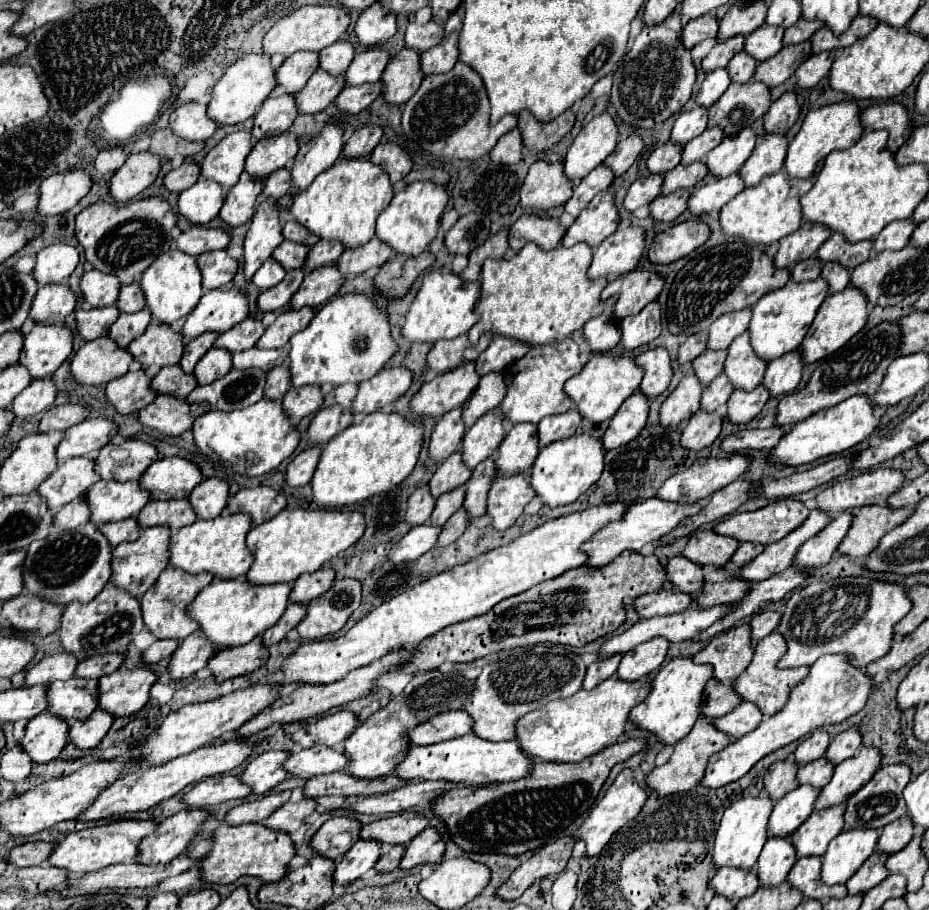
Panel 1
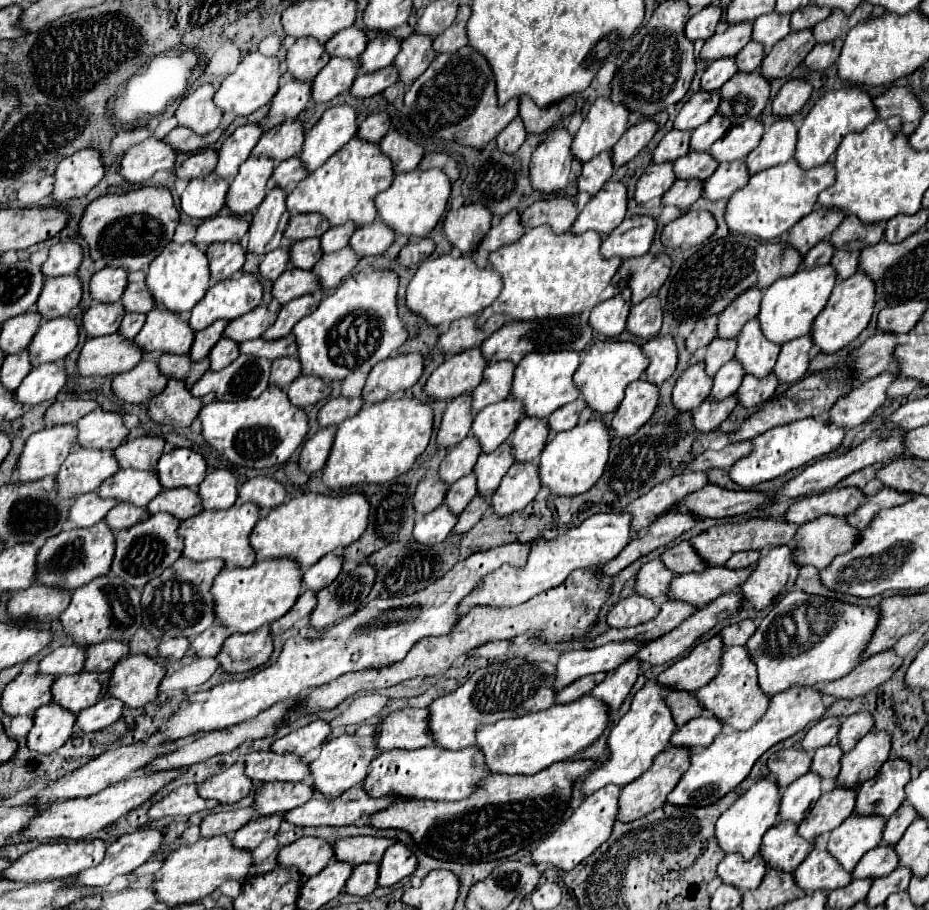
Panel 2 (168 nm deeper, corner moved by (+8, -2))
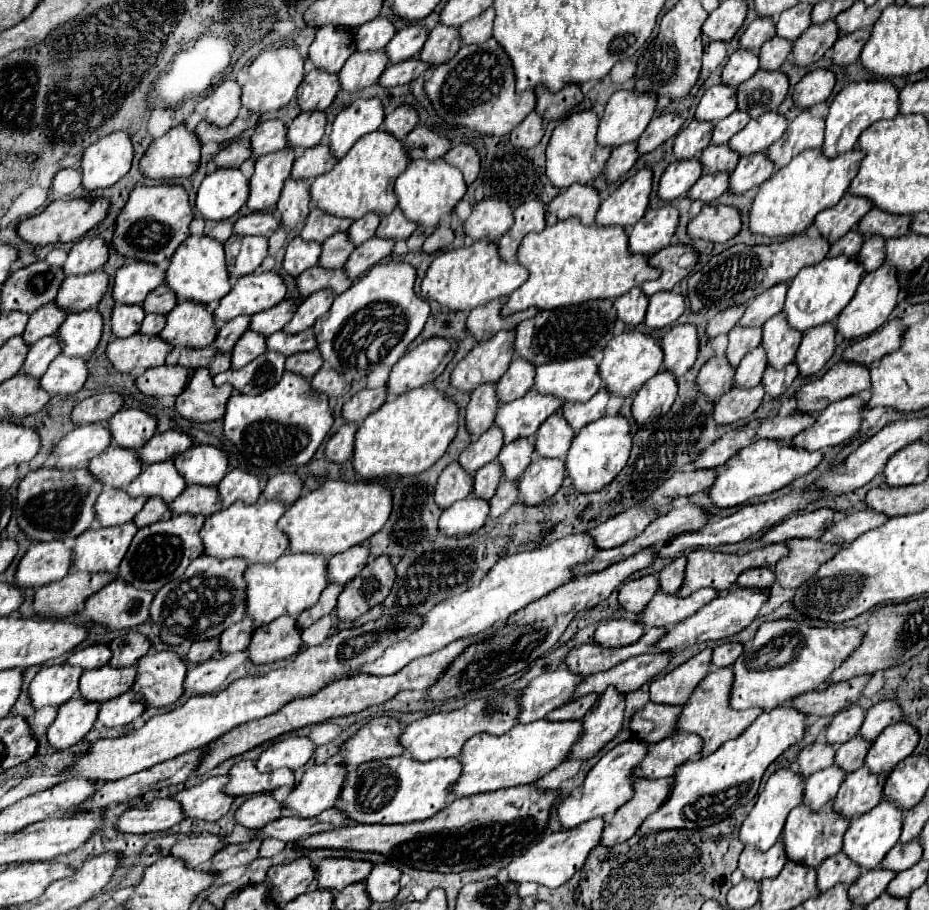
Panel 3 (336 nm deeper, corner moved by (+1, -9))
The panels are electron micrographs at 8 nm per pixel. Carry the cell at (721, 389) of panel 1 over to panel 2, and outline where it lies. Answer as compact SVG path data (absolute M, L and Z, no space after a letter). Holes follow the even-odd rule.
M728 361L714 375L714 383L712 383L710 397L714 397L714 399L726 399L726 397L734 395L736 389L740 387L742 377L744 377L744 371L740 369L740 365L734 365L734 361Z

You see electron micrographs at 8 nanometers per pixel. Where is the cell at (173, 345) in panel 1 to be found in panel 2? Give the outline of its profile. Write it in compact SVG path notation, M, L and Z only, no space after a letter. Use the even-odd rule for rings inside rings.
M152 309L146 317L144 327L134 337L134 343L144 351L160 351L172 355L186 355L194 341L194 331L188 323L180 321L174 313L164 313L164 309Z

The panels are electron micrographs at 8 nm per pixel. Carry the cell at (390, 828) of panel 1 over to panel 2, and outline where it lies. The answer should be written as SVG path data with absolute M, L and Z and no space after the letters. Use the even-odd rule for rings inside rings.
M368 835L344 837L334 843L334 851L336 851L336 859L348 861L356 867L360 863L382 861L386 847L390 847L394 843L396 843L396 839L390 839L390 837L368 837Z

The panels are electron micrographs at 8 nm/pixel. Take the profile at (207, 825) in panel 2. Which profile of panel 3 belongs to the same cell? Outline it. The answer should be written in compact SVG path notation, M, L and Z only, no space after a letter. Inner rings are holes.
M207 834L207 836L195 836L195 838L185 838L175 842L169 854L173 858L181 858L185 868L199 868L205 862L209 862L211 856L223 846L225 846L223 836Z

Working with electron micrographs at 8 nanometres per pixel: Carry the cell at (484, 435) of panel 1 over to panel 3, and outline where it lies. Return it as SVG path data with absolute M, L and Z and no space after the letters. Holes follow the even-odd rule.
M531 388L523 398L515 402L501 404L497 410L495 426L499 426L505 434L505 444L517 438L535 436L539 426L561 408L563 400L555 400L555 396L547 396Z

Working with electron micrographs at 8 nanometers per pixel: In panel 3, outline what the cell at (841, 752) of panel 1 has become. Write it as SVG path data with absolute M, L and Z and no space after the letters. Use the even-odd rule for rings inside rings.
M881 700L867 710L859 734L863 734L867 740L875 740L887 726L901 720L903 720L901 706L895 700Z

